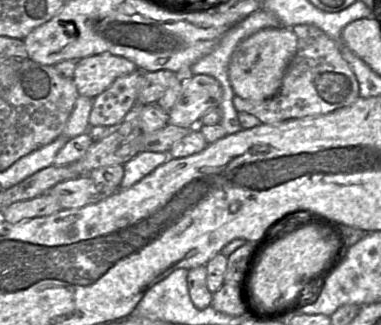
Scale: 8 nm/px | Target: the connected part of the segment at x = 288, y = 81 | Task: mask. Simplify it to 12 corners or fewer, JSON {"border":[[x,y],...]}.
{"border":[[314,25],[277,94],[236,95],[262,124],[328,114],[359,97],[339,44]]}

